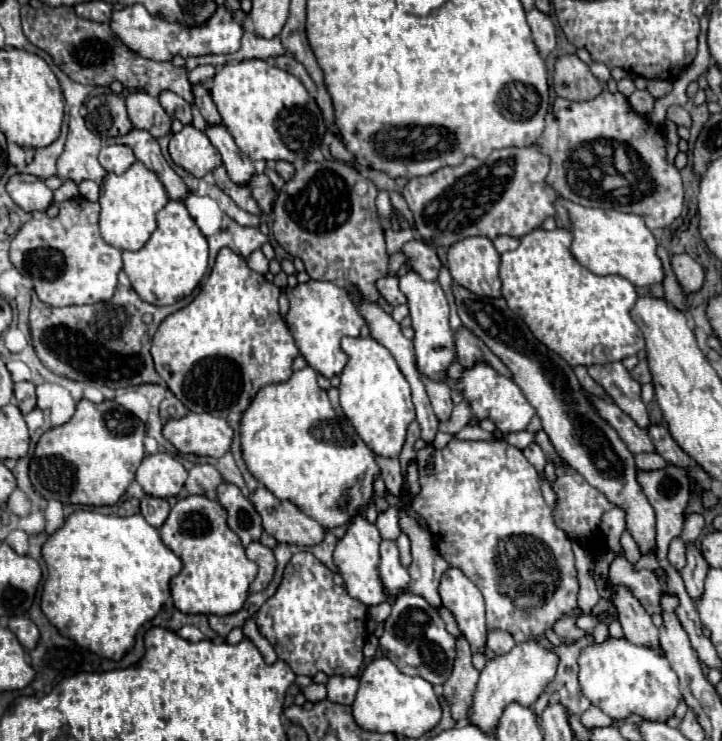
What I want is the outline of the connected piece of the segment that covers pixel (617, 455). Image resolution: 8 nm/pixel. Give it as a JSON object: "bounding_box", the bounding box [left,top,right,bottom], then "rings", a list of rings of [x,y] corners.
{"bounding_box":[452,283,656,553],"rings":[[[452,283],[452,293],[464,327],[472,329],[472,333],[476,333],[476,337],[480,337],[484,345],[514,373],[514,381],[524,391],[528,403],[536,409],[542,429],[548,433],[560,457],[592,487],[604,493],[614,507],[620,507],[626,513],[626,531],[638,543],[640,553],[656,553],[656,513],[636,481],[634,455],[628,451],[624,441],[620,441],[616,431],[600,419],[572,367],[560,355],[536,341],[528,325],[508,309],[502,297],[478,297],[456,283]]]}

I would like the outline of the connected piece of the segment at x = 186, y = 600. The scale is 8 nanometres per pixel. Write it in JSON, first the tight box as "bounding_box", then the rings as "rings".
{"bounding_box":[160,495,258,615],"rings":[[[202,495],[178,501],[160,527],[160,537],[182,559],[182,571],[170,581],[176,609],[185,614],[204,615],[232,615],[242,609],[258,569],[246,557],[238,535],[226,525],[226,511],[218,501]]]}

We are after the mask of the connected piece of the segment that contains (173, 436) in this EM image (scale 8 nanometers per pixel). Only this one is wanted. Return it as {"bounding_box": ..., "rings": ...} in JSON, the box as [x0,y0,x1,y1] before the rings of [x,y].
{"bounding_box":[162,413,234,457],"rings":[[[188,413],[182,419],[168,419],[162,433],[180,453],[210,457],[222,457],[230,449],[234,435],[226,419],[210,413]]]}

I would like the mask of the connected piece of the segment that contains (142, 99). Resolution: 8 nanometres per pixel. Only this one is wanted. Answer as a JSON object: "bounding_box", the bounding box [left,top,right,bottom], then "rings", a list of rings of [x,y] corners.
{"bounding_box":[126,91,172,137],"rings":[[[130,91],[126,93],[126,107],[130,121],[136,129],[144,129],[152,133],[154,137],[162,137],[170,133],[172,119],[168,113],[162,109],[156,97],[144,93],[144,91]]]}

